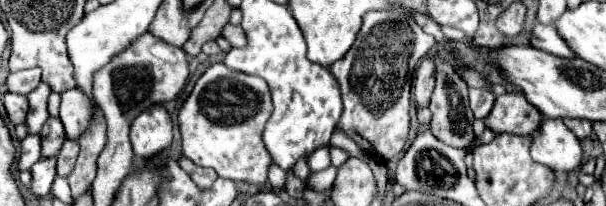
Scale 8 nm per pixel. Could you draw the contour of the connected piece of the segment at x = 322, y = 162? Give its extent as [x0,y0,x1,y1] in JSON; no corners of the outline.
[307,145,331,173]

